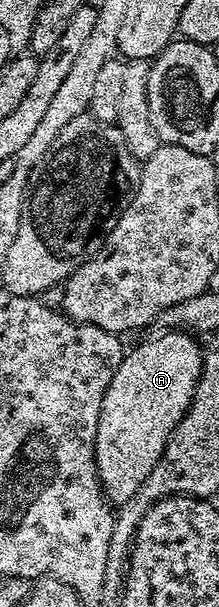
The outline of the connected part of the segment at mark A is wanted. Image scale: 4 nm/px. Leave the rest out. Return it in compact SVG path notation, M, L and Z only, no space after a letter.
M163 333L118 358L111 380L107 382L107 390L103 393L95 436L95 476L104 498L112 506L125 506L139 496L150 473L157 467L171 433L191 406L202 370L203 349L187 333Z

